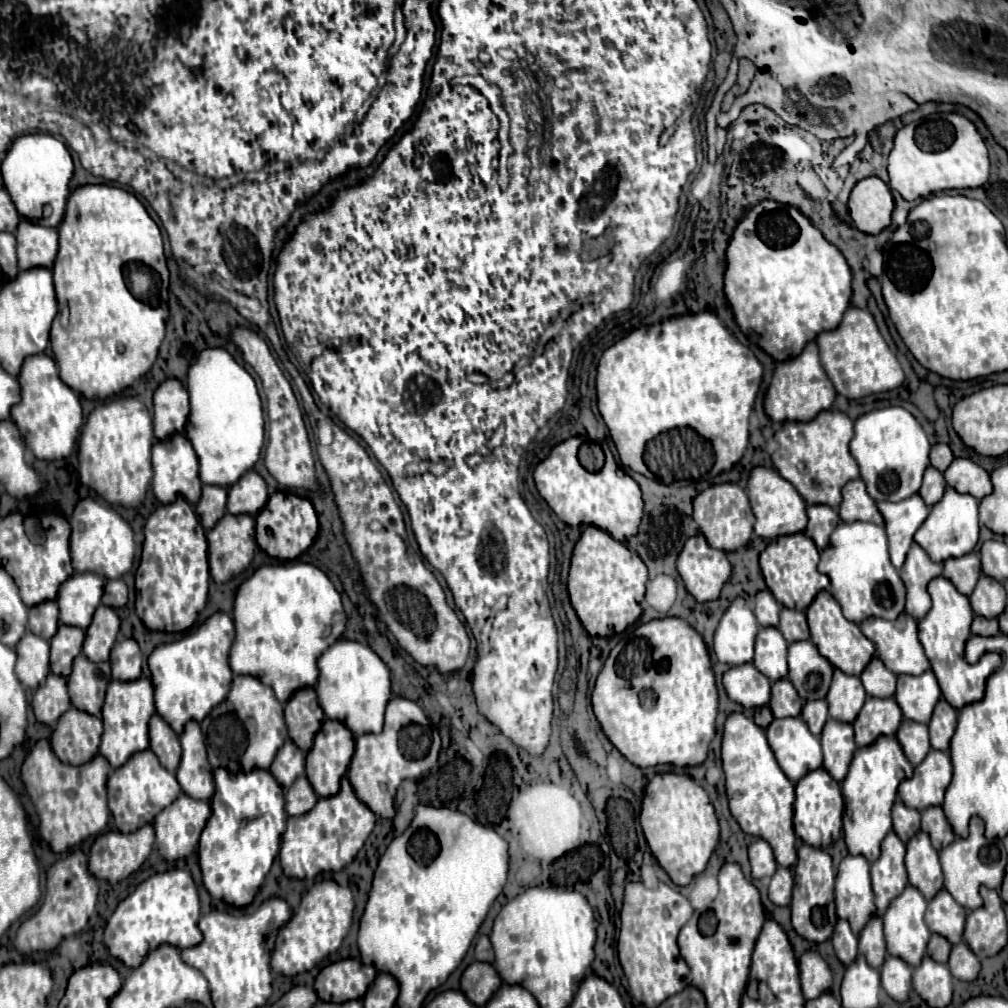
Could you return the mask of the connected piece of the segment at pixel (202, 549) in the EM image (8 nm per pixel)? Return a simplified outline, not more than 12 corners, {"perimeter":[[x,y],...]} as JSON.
{"perimeter":[[185,498],[145,524],[137,616],[183,632],[207,602],[205,528]]}

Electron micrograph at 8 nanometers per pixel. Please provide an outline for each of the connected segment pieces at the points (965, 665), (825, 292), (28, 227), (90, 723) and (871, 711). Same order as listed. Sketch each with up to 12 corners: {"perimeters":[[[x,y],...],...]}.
{"perimeters":[[[943,576],[919,640],[955,710],[983,698],[997,654],[969,664],[969,598]],[[795,206],[737,222],[723,288],[777,362],[837,328],[847,260]],[[29,220],[17,226],[19,270],[51,268],[57,228]],[[69,708],[51,734],[65,764],[85,764],[101,744],[97,716]],[[867,698],[853,720],[857,746],[895,736],[893,698]]]}

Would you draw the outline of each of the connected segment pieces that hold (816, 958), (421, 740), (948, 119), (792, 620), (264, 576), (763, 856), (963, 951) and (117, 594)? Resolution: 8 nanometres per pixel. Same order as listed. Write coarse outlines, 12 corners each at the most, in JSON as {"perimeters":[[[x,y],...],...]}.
{"perimeters":[[[817,952],[799,958],[803,996],[831,988],[831,970]],[[393,696],[381,734],[355,738],[347,778],[373,814],[393,818],[403,778],[439,756],[433,724]],[[941,114],[897,130],[889,188],[905,200],[989,178],[975,124]],[[783,608],[777,628],[787,642],[809,640],[805,612]],[[313,564],[261,566],[235,592],[233,674],[279,702],[317,682],[345,612]],[[757,838],[749,846],[751,876],[773,876],[771,846]],[[965,942],[951,948],[947,966],[955,978],[975,980],[981,968]],[[107,580],[103,604],[121,608],[127,604],[123,580]]]}

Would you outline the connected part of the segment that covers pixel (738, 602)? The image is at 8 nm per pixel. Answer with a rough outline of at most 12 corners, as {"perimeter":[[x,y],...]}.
{"perimeter":[[735,598],[715,630],[719,662],[753,660],[757,618]]}

